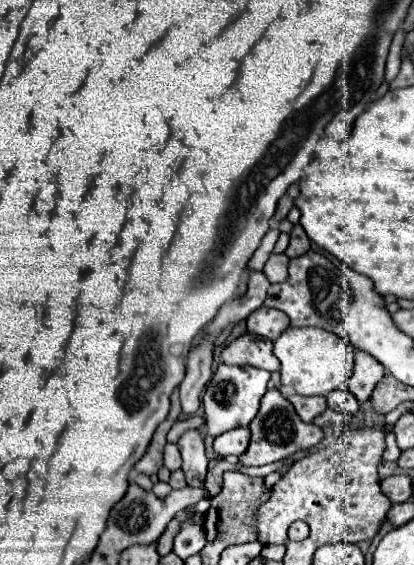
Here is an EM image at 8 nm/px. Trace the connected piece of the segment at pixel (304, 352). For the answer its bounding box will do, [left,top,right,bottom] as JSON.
[273,328,355,396]

